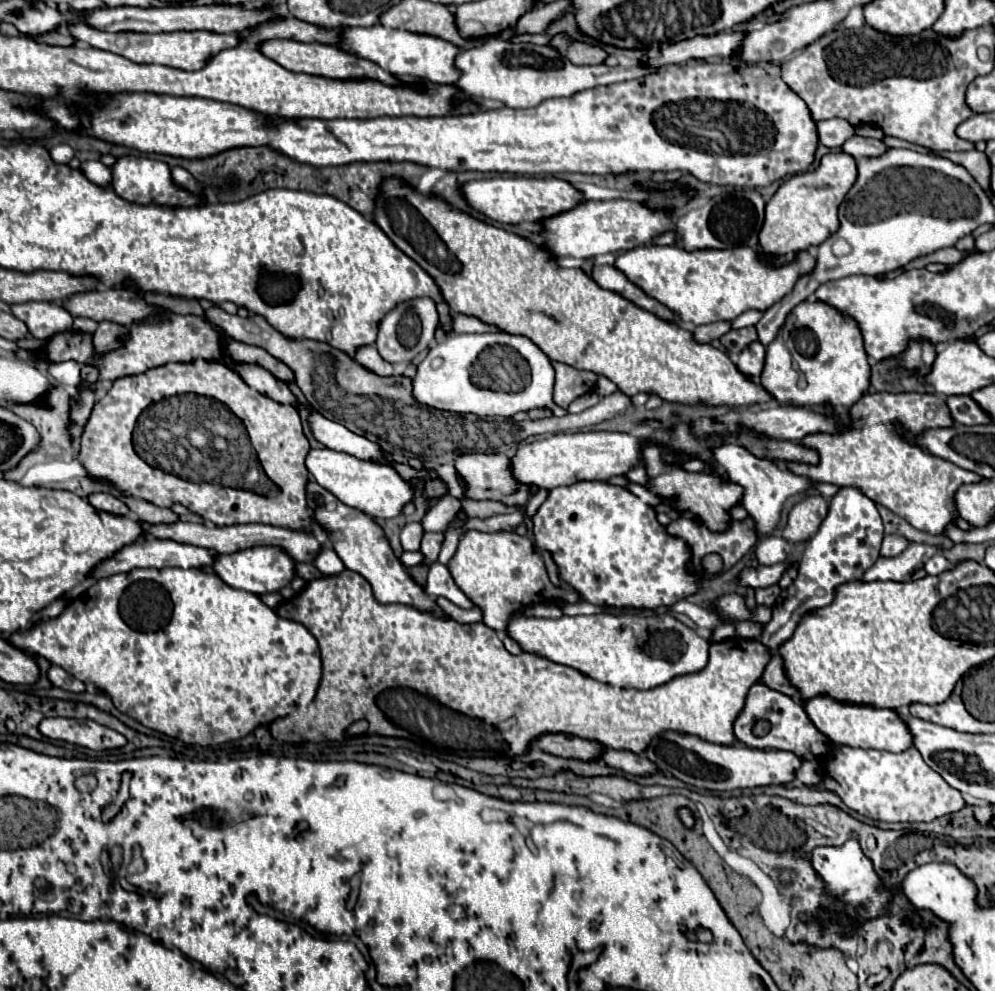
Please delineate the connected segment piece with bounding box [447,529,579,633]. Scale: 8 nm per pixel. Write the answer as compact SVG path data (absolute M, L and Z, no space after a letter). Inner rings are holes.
M465 531L447 569L455 579L455 585L483 611L483 623L499 633L507 631L513 613L523 611L531 603L553 599L579 601L579 595L573 589L557 589L551 585L545 563L535 551L533 541L513 531Z

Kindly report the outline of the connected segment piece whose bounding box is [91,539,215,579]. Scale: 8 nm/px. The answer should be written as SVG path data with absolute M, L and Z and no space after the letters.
M147 539L147 541L137 541L129 547L123 547L111 559L97 565L91 575L97 579L103 579L103 577L111 577L117 573L127 573L137 567L155 567L155 569L161 569L161 567L183 567L183 569L211 567L211 559L215 559L215 553L207 551L205 547L191 547L191 543L175 543L173 539Z

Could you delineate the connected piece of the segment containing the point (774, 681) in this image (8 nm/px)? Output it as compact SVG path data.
M775 653L775 655L771 657L771 661L767 663L765 673L761 675L761 681L763 681L765 685L769 685L771 689L775 689L775 691L779 691L779 693L785 693L785 695L789 695L789 697L793 697L793 699L795 699L795 695L797 695L797 689L791 685L789 677L785 675L783 657L781 657L779 653Z

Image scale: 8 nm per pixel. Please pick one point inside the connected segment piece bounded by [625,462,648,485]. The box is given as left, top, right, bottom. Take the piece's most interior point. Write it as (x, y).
(638, 475)

